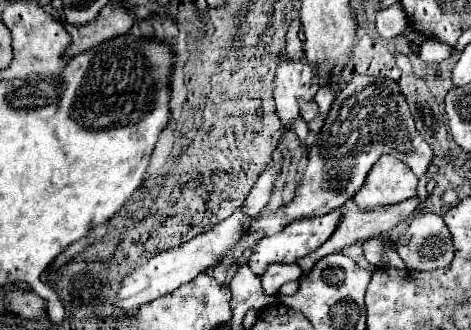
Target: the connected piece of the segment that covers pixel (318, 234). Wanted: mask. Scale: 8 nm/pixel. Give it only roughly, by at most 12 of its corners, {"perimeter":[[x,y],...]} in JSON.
{"perimeter":[[340,210],[300,218],[262,238],[248,260],[262,276],[292,264],[330,238]]}

